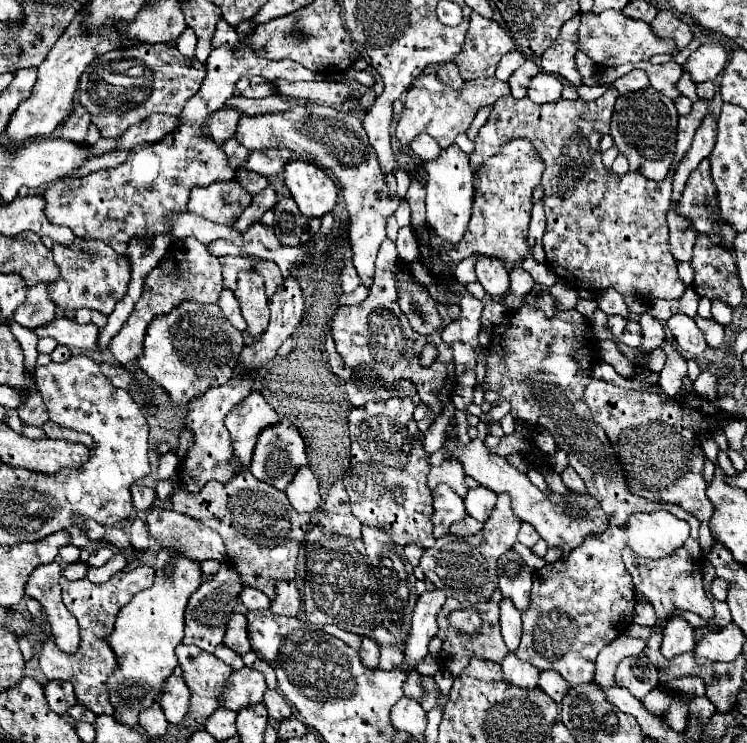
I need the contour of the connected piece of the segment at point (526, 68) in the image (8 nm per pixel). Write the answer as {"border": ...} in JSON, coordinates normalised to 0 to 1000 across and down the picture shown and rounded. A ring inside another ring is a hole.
{"border":[[[705,79],[684,104],[681,104],[681,117],[684,117],[684,128],[687,131],[700,131],[700,128],[705,128],[703,122],[705,122],[705,112],[711,109],[711,101],[719,101],[722,98],[722,90],[719,90],[719,85],[716,82],[711,82],[711,79]]]}

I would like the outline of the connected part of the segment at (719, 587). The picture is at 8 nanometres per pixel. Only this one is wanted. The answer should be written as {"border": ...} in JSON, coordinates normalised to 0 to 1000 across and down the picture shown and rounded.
{"border":[[[957,779],[954,787],[952,787],[954,803],[957,803],[960,809],[971,809],[971,806],[973,806],[973,793],[976,793],[976,785],[968,782],[968,779]]]}

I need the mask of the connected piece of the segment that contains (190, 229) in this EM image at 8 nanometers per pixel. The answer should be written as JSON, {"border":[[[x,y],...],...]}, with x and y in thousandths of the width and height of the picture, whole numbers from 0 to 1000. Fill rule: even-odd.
{"border":[[[245,287],[245,289],[229,289],[229,295],[224,295],[224,300],[229,300],[229,316],[234,319],[261,319],[269,327],[282,327],[288,322],[307,322],[312,327],[323,327],[325,314],[315,311],[312,306],[299,306],[290,300],[282,300],[261,287]]]}

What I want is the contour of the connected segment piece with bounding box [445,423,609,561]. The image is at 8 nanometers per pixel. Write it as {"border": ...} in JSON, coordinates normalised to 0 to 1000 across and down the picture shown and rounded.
{"border":[[[647,569],[639,572],[641,585],[625,596],[625,599],[612,599],[606,607],[601,607],[596,612],[596,618],[612,618],[620,626],[620,634],[625,642],[633,642],[641,653],[663,661],[663,664],[679,664],[684,666],[684,682],[687,690],[697,699],[705,701],[708,707],[716,709],[716,715],[722,717],[722,723],[727,728],[732,728],[735,736],[748,736],[751,739],[751,755],[759,752],[759,747],[764,744],[764,739],[772,739],[783,723],[788,720],[802,720],[815,709],[813,693],[807,690],[802,674],[797,674],[791,666],[780,664],[762,664],[762,666],[730,666],[722,655],[716,655],[708,642],[695,634],[692,629],[687,629],[676,615],[660,612],[652,602],[649,602],[649,588],[655,585],[652,575]]]}

